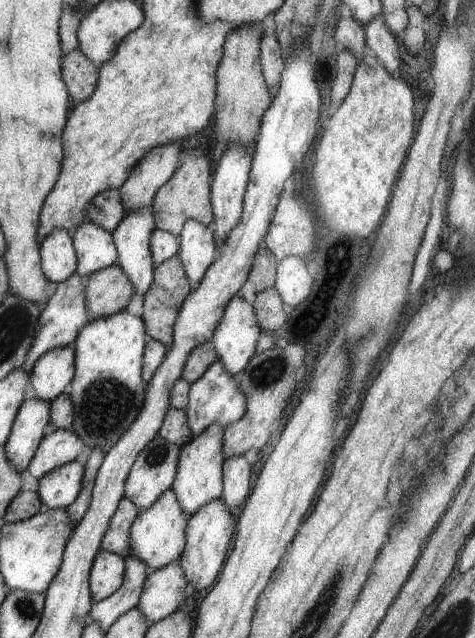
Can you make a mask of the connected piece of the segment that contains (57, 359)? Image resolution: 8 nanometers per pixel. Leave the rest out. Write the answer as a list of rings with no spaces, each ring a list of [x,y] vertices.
[[[73,344],[56,348],[39,358],[31,372],[31,388],[38,399],[51,402],[63,392],[77,374],[76,354]]]

